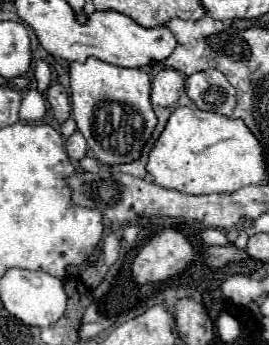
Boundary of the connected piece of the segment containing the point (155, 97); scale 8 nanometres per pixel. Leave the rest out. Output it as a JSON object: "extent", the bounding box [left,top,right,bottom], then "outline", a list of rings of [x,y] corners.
{"extent":[151,69,183,107],"outline":[[[163,69],[151,81],[151,101],[159,107],[171,107],[177,103],[183,89],[183,75],[175,69]]]}

